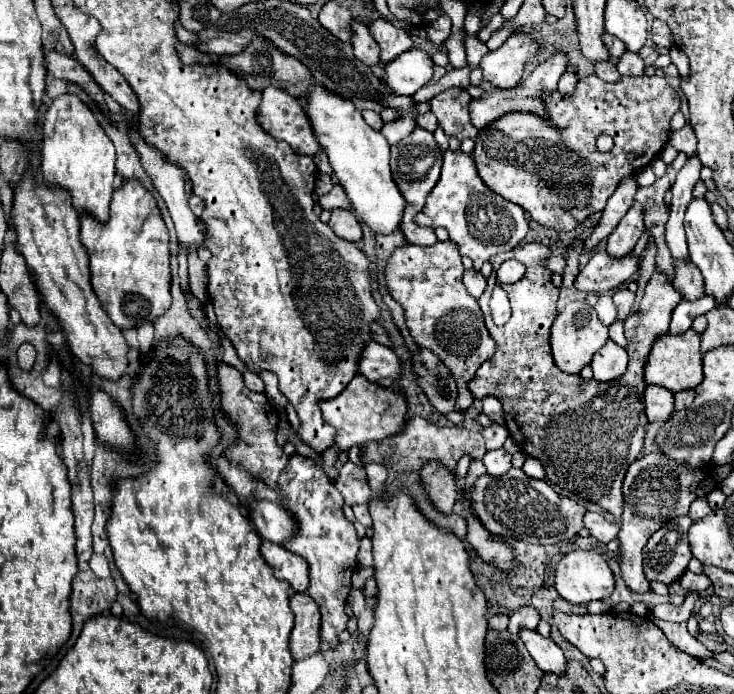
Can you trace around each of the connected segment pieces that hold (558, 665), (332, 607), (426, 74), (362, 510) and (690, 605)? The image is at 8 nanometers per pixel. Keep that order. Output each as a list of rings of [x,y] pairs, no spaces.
[[[524,628],[520,632],[520,638],[526,644],[530,656],[534,658],[534,662],[538,664],[540,670],[552,672],[558,676],[562,676],[566,672],[564,652],[556,646],[556,642],[552,638],[544,638],[536,630],[528,630],[528,628]]]
[[[298,452],[290,456],[288,466],[278,478],[278,490],[280,506],[284,506],[296,520],[296,534],[286,540],[286,548],[300,554],[310,566],[308,594],[318,602],[322,612],[322,648],[334,648],[338,644],[338,634],[346,628],[348,622],[344,606],[352,588],[352,574],[358,566],[356,554],[360,540],[352,522],[348,522],[342,514],[344,498],[314,460],[300,456]]]
[[[408,50],[384,66],[382,84],[398,96],[412,96],[432,78],[432,58],[420,50]]]
[[[356,504],[354,508],[354,516],[356,516],[356,520],[362,524],[362,526],[372,526],[372,518],[370,518],[370,512],[368,512],[368,506],[366,504]]]
[[[690,594],[680,606],[674,606],[674,604],[658,604],[652,608],[652,616],[660,618],[660,620],[666,620],[666,622],[688,622],[690,618],[690,612],[694,610],[696,602],[698,602],[698,594]]]

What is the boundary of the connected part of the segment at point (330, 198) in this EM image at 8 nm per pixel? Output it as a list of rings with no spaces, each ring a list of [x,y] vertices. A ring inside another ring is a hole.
[[[336,184],[328,194],[324,194],[324,196],[318,200],[318,204],[320,204],[324,210],[334,210],[334,208],[344,208],[344,210],[348,210],[348,208],[350,208],[350,200],[348,200],[348,196],[346,196],[346,192],[344,192],[344,188],[342,188],[340,184]]]

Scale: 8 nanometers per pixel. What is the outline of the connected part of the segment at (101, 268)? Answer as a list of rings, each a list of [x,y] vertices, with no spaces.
[[[130,180],[124,182],[112,196],[110,202],[110,220],[106,224],[96,222],[90,216],[80,218],[80,242],[88,252],[90,258],[90,274],[92,274],[92,288],[108,312],[112,322],[118,328],[138,328],[142,324],[150,324],[154,318],[162,316],[166,308],[170,308],[170,238],[166,224],[160,216],[154,196],[138,182]]]

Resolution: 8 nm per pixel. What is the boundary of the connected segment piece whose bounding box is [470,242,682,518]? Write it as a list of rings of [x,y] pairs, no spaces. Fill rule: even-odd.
[[[532,242],[516,250],[492,256],[494,272],[488,276],[488,286],[478,304],[484,312],[486,326],[496,340],[496,352],[486,360],[470,382],[474,398],[496,396],[506,412],[506,428],[510,438],[522,452],[542,462],[546,478],[564,490],[578,494],[582,500],[594,502],[614,518],[622,514],[622,480],[626,468],[638,460],[642,452],[644,428],[648,424],[644,414],[644,364],[654,340],[668,330],[672,310],[682,296],[672,286],[672,280],[654,272],[644,288],[640,312],[624,322],[630,362],[626,372],[612,382],[584,380],[582,376],[564,374],[550,356],[550,324],[556,318],[558,292],[552,284],[552,272],[542,266],[542,258],[550,256],[550,248]],[[516,258],[526,266],[522,280],[514,284],[498,284],[496,270],[504,260]],[[496,286],[508,292],[512,304],[512,318],[504,326],[496,326],[490,316],[490,296]]]

